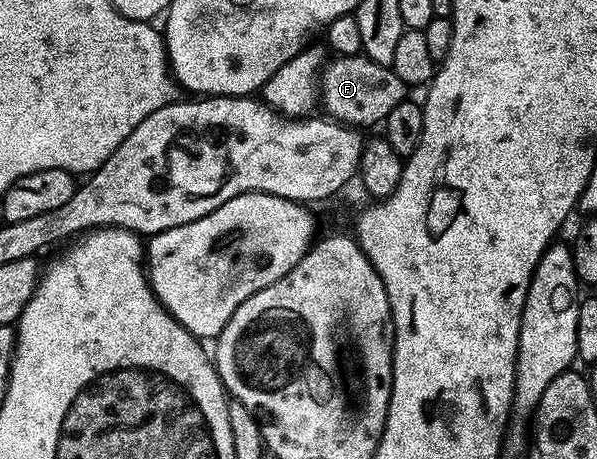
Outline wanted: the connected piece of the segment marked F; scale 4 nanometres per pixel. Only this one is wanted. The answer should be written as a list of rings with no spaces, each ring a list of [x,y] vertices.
[[[339,55],[323,66],[320,76],[320,107],[329,118],[355,129],[381,124],[407,98],[408,88],[390,68],[365,55]]]

